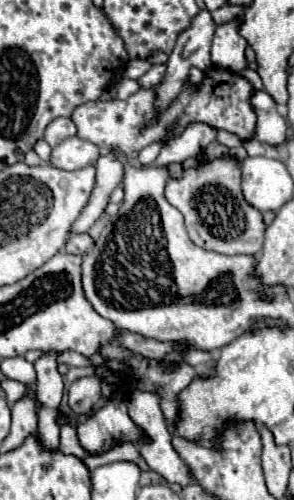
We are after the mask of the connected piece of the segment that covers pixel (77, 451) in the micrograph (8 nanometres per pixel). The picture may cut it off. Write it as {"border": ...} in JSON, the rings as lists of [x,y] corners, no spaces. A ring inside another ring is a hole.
{"border":[[[67,422],[67,424],[61,426],[59,452],[61,454],[71,454],[71,456],[77,456],[77,458],[85,456],[85,450],[79,446],[79,440],[77,440],[77,434],[75,434],[75,428],[71,426],[71,422]]]}

